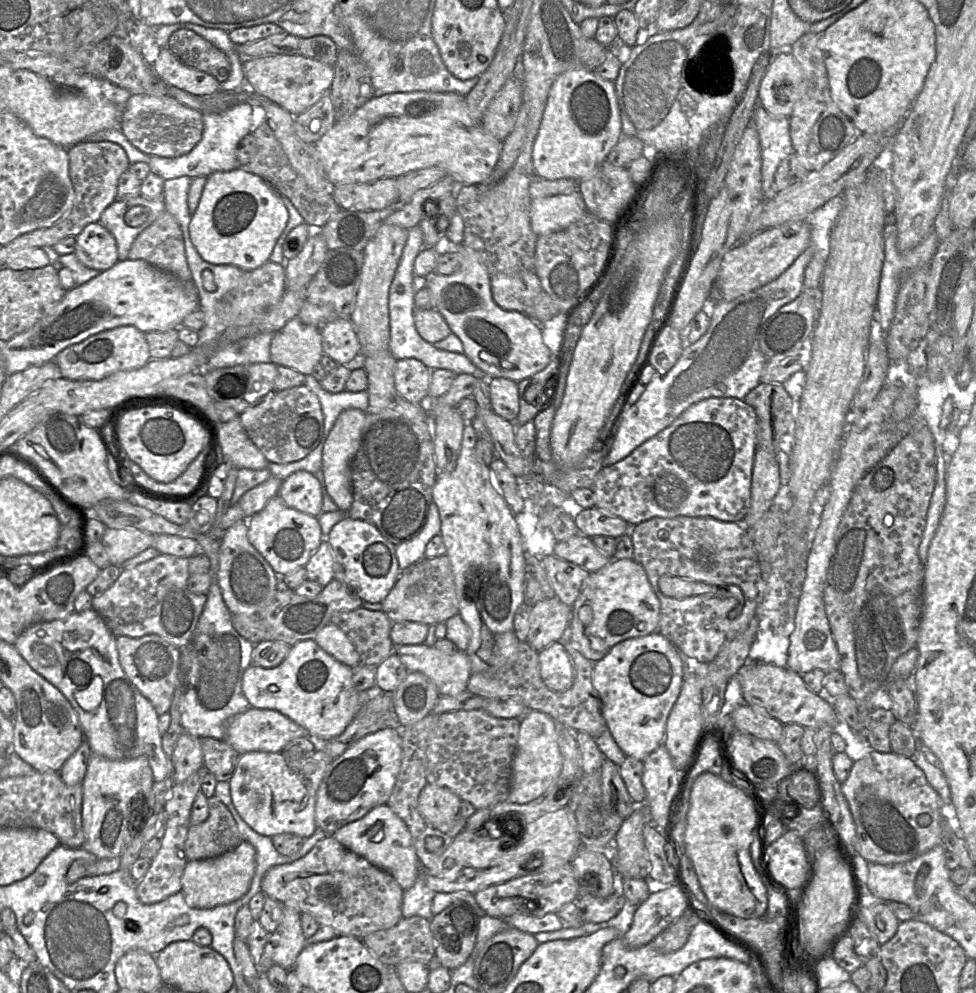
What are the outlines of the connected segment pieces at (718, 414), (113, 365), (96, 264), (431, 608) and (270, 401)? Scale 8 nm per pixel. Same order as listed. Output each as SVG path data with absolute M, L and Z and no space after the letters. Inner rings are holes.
M708 398L692 404L675 421L637 447L621 461L604 466L592 490L595 505L631 526L654 517L713 517L743 523L751 504L751 482L756 451L756 415L743 399Z
M119 326L94 334L84 341L73 344L55 357L61 378L68 380L102 380L116 372L144 366L150 360L145 333L134 326Z
M100 222L88 224L77 235L74 254L84 266L99 272L119 261L116 240Z
M446 555L424 558L402 571L381 605L382 611L392 623L413 621L432 625L445 622L459 614L459 602L449 558Z
M305 385L270 394L240 415L240 422L256 448L270 463L291 463L306 457L319 444L324 416L319 398Z

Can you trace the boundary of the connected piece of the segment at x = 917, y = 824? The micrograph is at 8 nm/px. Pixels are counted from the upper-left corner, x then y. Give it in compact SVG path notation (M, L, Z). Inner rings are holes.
M876 750L853 763L848 778L841 783L856 829L856 851L869 863L895 865L908 862L942 844L941 823L944 819L944 804L935 789L929 784L924 772L911 758L894 752Z

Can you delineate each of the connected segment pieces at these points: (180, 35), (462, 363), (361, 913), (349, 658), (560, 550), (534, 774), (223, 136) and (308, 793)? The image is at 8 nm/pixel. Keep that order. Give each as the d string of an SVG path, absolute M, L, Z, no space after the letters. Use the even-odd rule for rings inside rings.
M192 30L173 32L167 48L184 64L213 76L219 84L229 77L231 66L226 55Z
M416 225L408 230L407 241L389 290L389 350L396 360L414 358L421 361L431 370L447 369L455 372L457 375L470 374L477 379L487 380L489 384L489 380L491 380L492 377L473 364L464 353L459 354L438 349L433 344L425 341L416 329L414 320L414 313L416 310L414 298L416 293L413 287L414 262L423 246L423 232L421 227Z
M328 834L300 859L271 867L261 880L261 891L283 905L290 906L300 913L308 913L320 926L331 926L341 935L363 938L374 931L396 925L402 915L404 890L387 871L375 866L365 858L345 848L333 835Z
M332 623L324 626L315 636L314 641L337 661L356 668L362 665L359 654L346 634Z
M582 534L557 541L553 555L572 562L589 573L598 571L612 560L596 547L590 537Z
M527 711L521 718L507 801L527 804L543 795L561 776L563 759L555 726L550 716L539 711Z
M242 103L222 112L203 114L203 133L201 140L187 154L175 158L150 156L150 170L164 180L188 176L190 178L208 177L214 172L227 172L239 167L236 149L241 139L251 133L257 122L264 120L264 110Z
M321 747L308 758L289 766L281 752L252 751L240 754L229 780L233 805L257 833L273 837L292 833L310 837L316 830L315 804L319 785L334 759Z

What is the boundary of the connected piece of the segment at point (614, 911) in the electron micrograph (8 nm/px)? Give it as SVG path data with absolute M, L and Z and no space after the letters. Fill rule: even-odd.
M614 893L607 898L579 896L574 902L582 912L584 923L603 923L619 913L626 899L620 893Z

